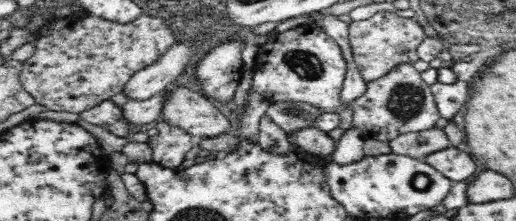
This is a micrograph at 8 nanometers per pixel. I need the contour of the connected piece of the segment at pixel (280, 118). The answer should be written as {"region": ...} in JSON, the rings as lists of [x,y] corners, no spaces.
{"region":[[[276,101],[270,102],[265,114],[288,133],[296,128],[312,127],[310,122],[323,113],[308,103]]]}

